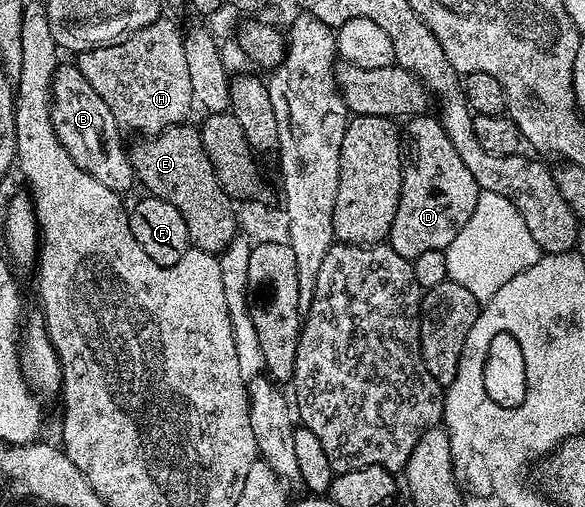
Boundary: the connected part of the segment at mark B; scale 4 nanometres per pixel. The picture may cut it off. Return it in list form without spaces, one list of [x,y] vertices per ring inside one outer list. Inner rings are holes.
[[[57,64],[52,76],[50,119],[57,139],[82,171],[94,175],[98,183],[110,187],[117,195],[124,195],[134,185],[132,162],[128,159],[126,145],[120,142],[122,131],[117,127],[114,115],[110,115],[110,107],[102,103],[98,91],[86,83],[79,64]]]

